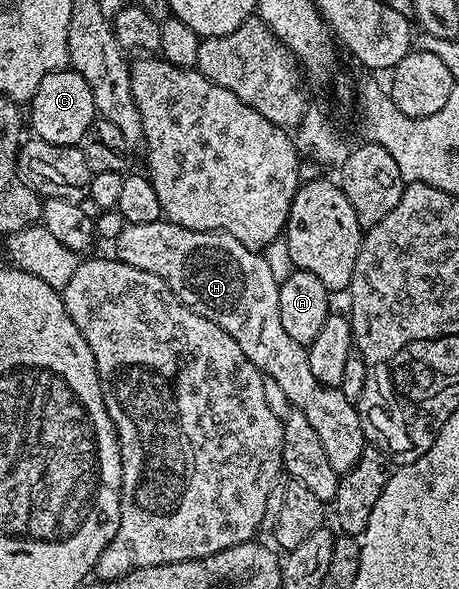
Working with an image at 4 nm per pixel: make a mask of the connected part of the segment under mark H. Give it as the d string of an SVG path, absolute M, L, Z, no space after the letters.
M163 218L156 222L143 224L126 224L120 234L112 241L113 255L128 266L136 266L136 270L148 270L148 274L156 274L176 295L188 305L193 312L216 322L244 350L244 354L262 373L294 403L293 407L301 411L312 427L320 442L324 442L324 450L332 470L344 473L352 470L363 454L366 453L368 441L362 423L358 417L355 401L344 398L341 387L329 388L326 384L316 382L312 369L308 366L307 345L293 340L284 330L280 322L280 281L272 278L272 270L268 267L265 255L252 249L244 242L232 238L227 232L201 232L188 230L179 224L171 224Z

